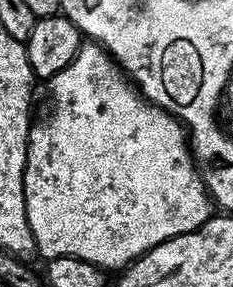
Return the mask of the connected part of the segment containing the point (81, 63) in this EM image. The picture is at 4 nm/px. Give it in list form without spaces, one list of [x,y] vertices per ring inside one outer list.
[[[94,42],[80,43],[77,54],[65,70],[61,70],[49,81],[51,87],[51,113],[43,125],[39,122],[32,123],[30,132],[27,133],[27,161],[23,185],[25,186],[25,210],[29,218],[29,230],[33,230],[36,253],[44,261],[53,258],[77,258],[85,262],[93,262],[98,268],[104,270],[122,270],[129,264],[135,263],[140,256],[144,256],[153,246],[161,246],[169,238],[177,238],[177,234],[189,234],[201,227],[213,215],[213,201],[195,162],[189,147],[189,136],[184,125],[172,116],[166,108],[158,103],[150,104],[148,97],[134,83],[127,81],[127,76],[119,68],[114,56],[101,44]]]

